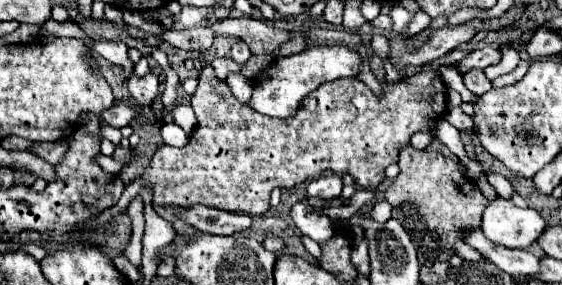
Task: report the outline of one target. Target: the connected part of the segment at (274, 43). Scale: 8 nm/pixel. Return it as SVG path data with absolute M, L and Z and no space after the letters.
M239 17L239 19L223 19L213 25L215 33L221 35L235 35L243 39L253 55L273 55L279 45L283 45L289 37L285 29L275 27L273 23L255 21L251 17Z

